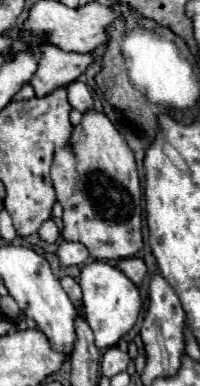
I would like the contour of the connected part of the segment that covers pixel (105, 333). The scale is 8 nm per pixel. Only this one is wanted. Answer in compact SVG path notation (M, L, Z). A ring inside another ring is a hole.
M94 260L94 262L86 264L80 272L80 288L82 288L86 322L94 332L96 346L110 348L110 346L118 344L118 340L134 328L140 308L142 308L140 292L134 286L134 282L128 280L128 276L124 272L120 272L120 268L116 268L108 262L102 262L102 260Z

